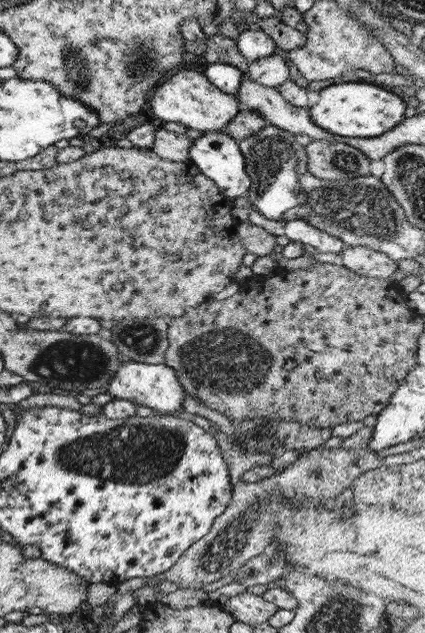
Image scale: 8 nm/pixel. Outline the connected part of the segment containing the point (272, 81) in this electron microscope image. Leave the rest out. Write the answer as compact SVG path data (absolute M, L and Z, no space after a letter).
M277 51L261 59L256 59L248 63L246 73L258 84L275 88L282 84L288 76L288 67L285 65L285 56Z

